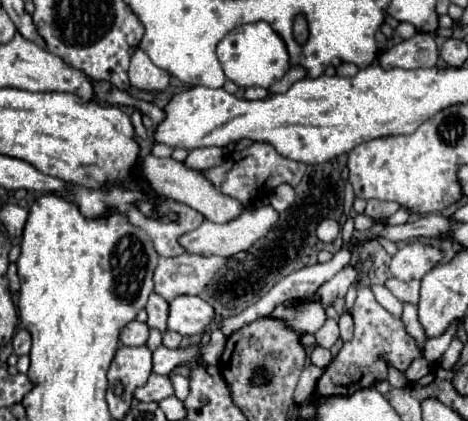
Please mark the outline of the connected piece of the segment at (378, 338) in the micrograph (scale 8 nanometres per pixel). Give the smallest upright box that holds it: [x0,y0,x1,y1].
[315,287,423,397]

